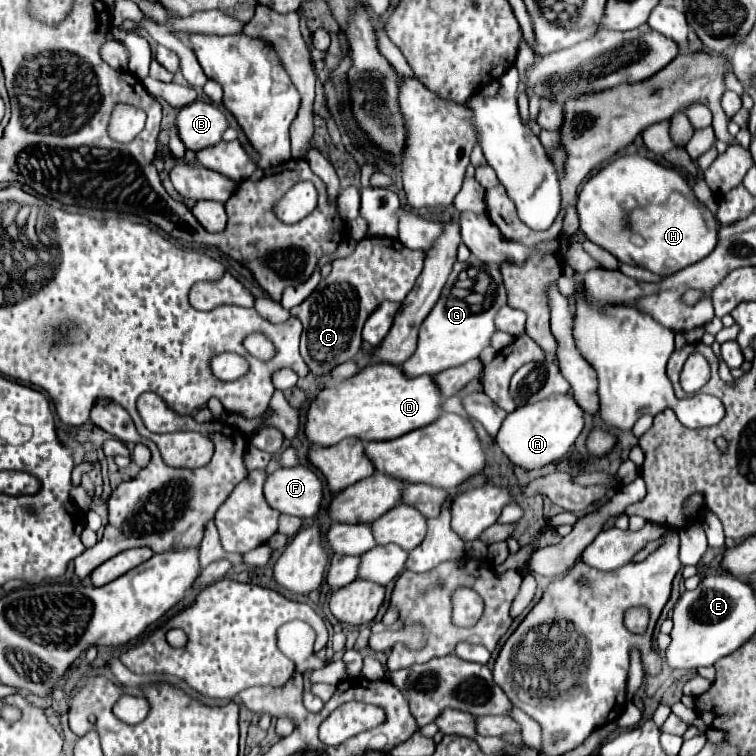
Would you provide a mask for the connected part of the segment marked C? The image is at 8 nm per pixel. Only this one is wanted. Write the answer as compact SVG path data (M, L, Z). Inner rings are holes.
M364 237L352 255L332 261L332 273L314 293L290 313L304 325L300 353L314 377L328 375L336 365L350 361L362 345L362 325L382 301L404 301L422 273L424 253L406 249L394 237Z

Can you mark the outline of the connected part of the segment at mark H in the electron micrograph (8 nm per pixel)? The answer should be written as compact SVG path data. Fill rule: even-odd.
M622 155L594 173L576 203L580 231L620 263L672 275L708 257L718 243L718 223L676 171L642 155Z

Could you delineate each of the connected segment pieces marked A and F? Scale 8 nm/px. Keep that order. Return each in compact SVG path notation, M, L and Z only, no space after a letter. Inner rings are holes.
M550 395L542 401L522 405L512 411L504 419L496 435L496 443L514 465L520 465L528 471L540 469L566 455L584 429L584 415L584 409L574 401L572 395Z
M280 467L268 475L264 497L280 513L312 519L322 505L322 487L320 475L310 467Z

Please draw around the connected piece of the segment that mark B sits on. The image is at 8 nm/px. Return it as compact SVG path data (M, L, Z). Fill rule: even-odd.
M194 101L180 109L176 117L180 139L186 149L200 151L222 141L224 131L230 127L228 117L214 103Z

